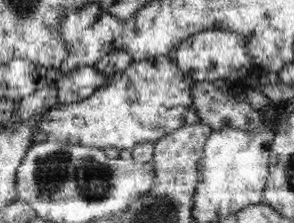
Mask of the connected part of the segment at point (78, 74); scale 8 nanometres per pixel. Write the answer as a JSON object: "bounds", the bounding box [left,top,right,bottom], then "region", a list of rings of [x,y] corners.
{"bounds":[55,66,110,105],"region":[[[84,66],[62,74],[55,80],[58,89],[58,104],[68,105],[84,101],[96,90],[106,86],[110,76],[105,76],[96,70],[95,66]]]}

